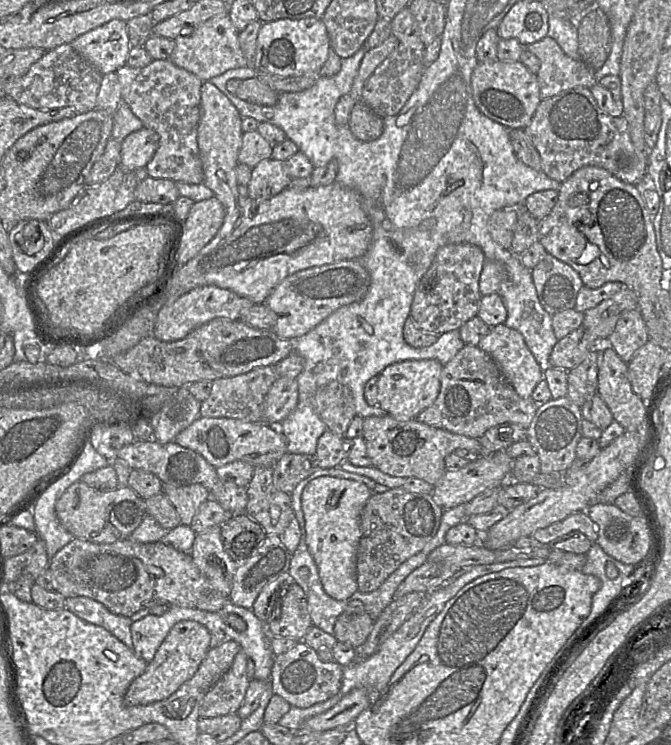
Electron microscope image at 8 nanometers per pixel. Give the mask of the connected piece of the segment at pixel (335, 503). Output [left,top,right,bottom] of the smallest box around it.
[301,476,374,600]

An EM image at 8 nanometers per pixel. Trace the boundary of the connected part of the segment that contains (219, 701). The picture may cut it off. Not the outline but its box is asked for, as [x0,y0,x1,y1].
[199,649,251,717]

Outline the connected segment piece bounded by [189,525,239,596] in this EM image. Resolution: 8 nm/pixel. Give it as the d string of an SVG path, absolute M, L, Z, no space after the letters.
M221 525L197 533L189 552L199 570L213 586L225 596L230 596L237 564L224 549Z

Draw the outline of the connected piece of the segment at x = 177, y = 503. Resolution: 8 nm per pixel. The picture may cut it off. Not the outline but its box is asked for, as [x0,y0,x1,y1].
[162,483,210,525]

